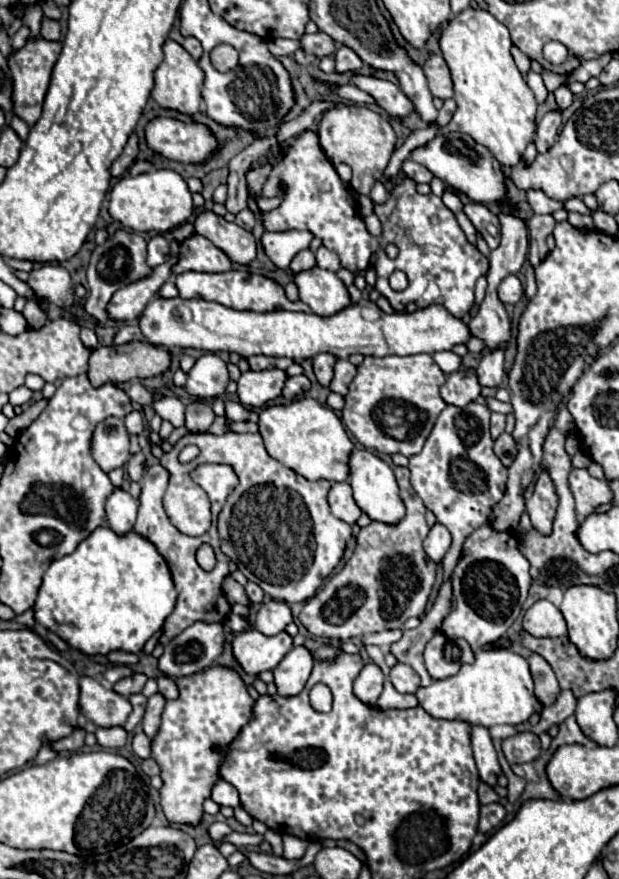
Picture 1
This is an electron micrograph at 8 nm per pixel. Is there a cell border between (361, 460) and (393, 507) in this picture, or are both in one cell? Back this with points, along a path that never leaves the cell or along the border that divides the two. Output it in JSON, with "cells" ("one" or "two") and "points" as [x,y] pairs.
{"cells":"one","points":[[381,490],[391,507]]}

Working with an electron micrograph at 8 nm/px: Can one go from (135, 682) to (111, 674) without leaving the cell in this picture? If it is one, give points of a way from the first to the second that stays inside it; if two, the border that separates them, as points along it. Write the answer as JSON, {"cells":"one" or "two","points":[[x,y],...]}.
{"cells":"two","points":[[113,687],[114,683],[117,683],[118,681],[121,681],[122,679],[129,677],[130,675],[132,675],[133,672]]}

